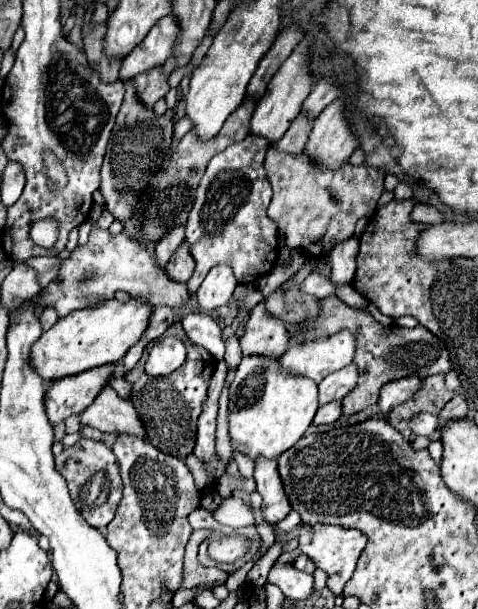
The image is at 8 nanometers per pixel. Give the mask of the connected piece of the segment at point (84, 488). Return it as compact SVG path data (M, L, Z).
M83 437L75 445L65 447L59 455L55 455L55 467L65 477L73 503L83 515L83 519L95 529L107 527L123 495L121 475L119 475L119 467L117 467L117 459L113 451L99 441Z

